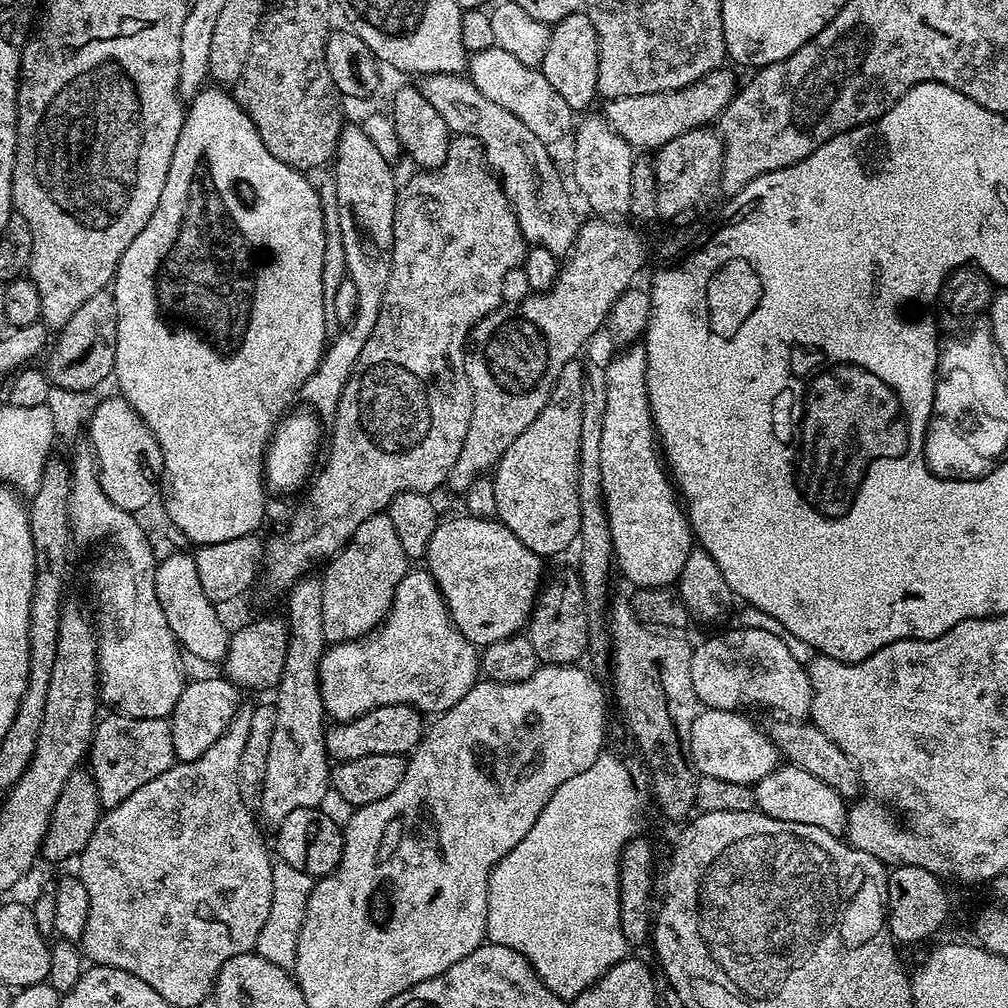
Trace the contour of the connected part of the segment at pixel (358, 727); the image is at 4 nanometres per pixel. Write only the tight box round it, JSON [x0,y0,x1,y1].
[327,704,426,761]

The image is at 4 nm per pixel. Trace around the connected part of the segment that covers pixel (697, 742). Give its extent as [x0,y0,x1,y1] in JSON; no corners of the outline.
[688,708,781,786]

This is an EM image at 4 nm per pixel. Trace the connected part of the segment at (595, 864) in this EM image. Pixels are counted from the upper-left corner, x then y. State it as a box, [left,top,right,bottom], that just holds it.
[487,750,644,1002]

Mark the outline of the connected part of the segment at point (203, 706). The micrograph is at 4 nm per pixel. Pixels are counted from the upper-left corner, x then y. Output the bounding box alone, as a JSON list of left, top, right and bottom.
[170,674,242,761]

